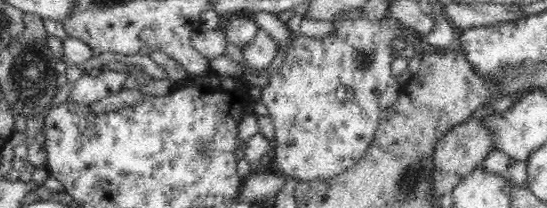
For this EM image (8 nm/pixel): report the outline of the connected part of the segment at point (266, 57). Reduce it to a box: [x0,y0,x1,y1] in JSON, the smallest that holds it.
[240,29,276,72]

